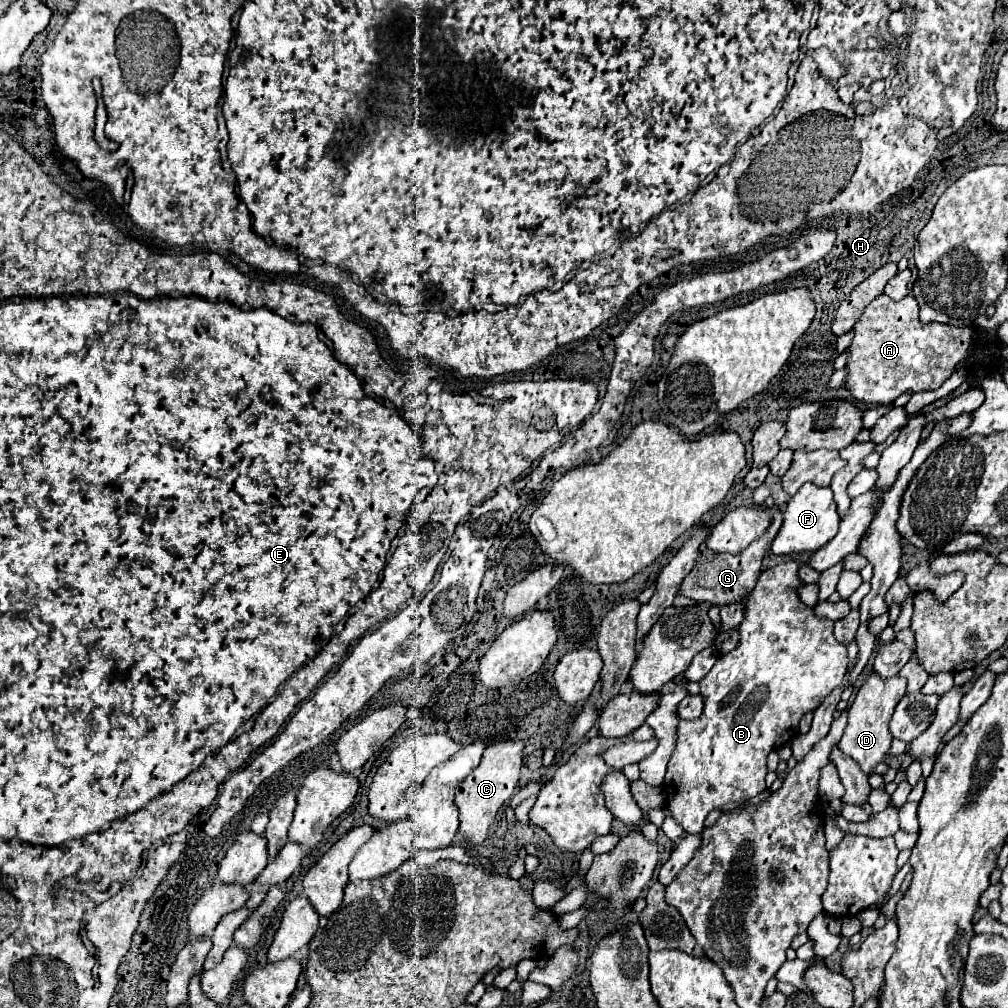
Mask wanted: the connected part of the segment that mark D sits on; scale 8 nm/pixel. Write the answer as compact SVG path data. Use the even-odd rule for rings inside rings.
M872 674L862 688L858 690L850 710L848 710L848 726L844 730L842 740L838 742L838 748L842 750L844 756L850 756L860 768L862 772L866 772L866 776L874 774L874 768L886 758L890 744L894 740L894 736L890 736L890 716L898 704L898 700L902 700L906 692L906 680L900 676L894 676L890 680L882 680L878 674Z

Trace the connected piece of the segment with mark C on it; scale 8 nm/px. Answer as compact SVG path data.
M512 740L488 746L482 754L480 766L458 784L456 788L456 806L460 812L458 832L464 834L466 842L470 842L472 846L480 846L488 838L490 826L494 824L498 810L512 798L522 770L522 748L524 748L522 742Z

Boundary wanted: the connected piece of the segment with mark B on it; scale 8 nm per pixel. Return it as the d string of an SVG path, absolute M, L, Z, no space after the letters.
M784 560L768 570L764 570L758 578L758 584L756 588L748 594L746 602L744 602L744 620L742 624L738 626L738 634L740 634L740 640L738 640L738 646L728 652L728 654L718 654L718 660L716 664L712 666L712 670L706 674L706 678L700 682L700 694L704 698L704 712L698 720L683 721L680 720L677 727L678 744L676 744L676 750L674 750L674 756L670 758L668 762L668 772L666 772L666 782L664 782L664 792L666 792L666 810L670 812L670 816L684 828L686 834L698 834L704 830L704 820L706 816L712 812L712 810L720 810L722 806L726 806L728 802L742 802L742 800L748 800L756 794L760 794L766 784L764 784L764 776L766 776L766 756L768 752L778 746L782 740L788 742L792 740L796 734L798 734L798 722L800 718L806 714L806 712L814 712L824 700L826 696L830 696L830 692L834 688L842 688L842 682L844 682L844 674L846 674L846 668L848 668L848 656L846 656L846 646L842 642L838 642L834 638L834 622L828 620L828 618L822 618L822 616L816 616L814 608L806 606L802 600L800 600L800 586L804 586L804 582L800 580L798 576L798 570L804 566L804 562L800 560Z

